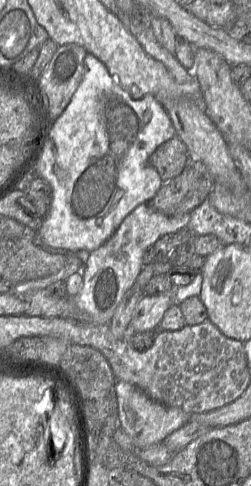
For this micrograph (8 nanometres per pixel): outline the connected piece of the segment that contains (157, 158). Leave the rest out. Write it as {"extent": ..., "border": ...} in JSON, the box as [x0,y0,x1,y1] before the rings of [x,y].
{"extent":[148,136,189,182],"border":[[[174,136],[157,147],[148,163],[164,182],[180,175],[189,160],[187,146],[178,136]]]}

